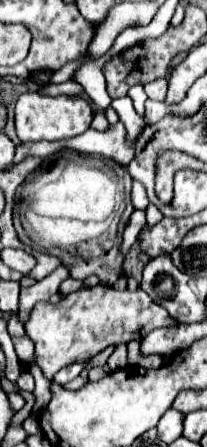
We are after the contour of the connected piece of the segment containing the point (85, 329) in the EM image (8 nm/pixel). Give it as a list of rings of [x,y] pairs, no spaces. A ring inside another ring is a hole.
[[[97,284],[93,288],[79,288],[61,298],[61,302],[37,302],[25,332],[35,342],[35,358],[43,374],[51,380],[57,370],[81,362],[85,364],[91,356],[99,354],[111,344],[127,344],[129,340],[141,340],[155,328],[167,328],[179,324],[175,318],[167,316],[167,310],[155,304],[141,288],[137,290],[117,290],[113,286]]]

